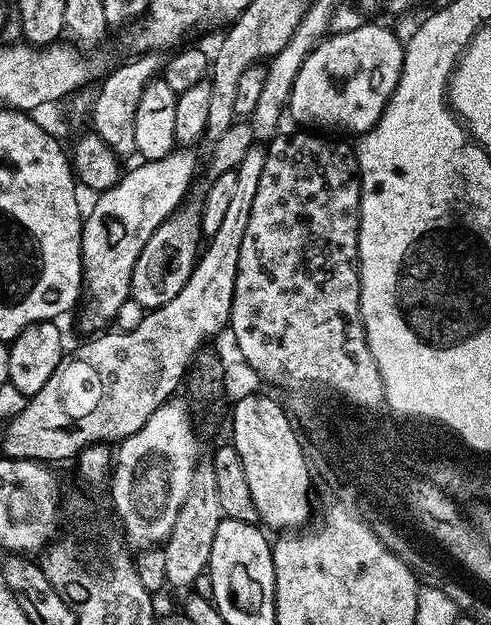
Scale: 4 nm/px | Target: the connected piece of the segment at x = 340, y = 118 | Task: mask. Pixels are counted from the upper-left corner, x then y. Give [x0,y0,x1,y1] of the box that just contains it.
[286,22,404,132]

